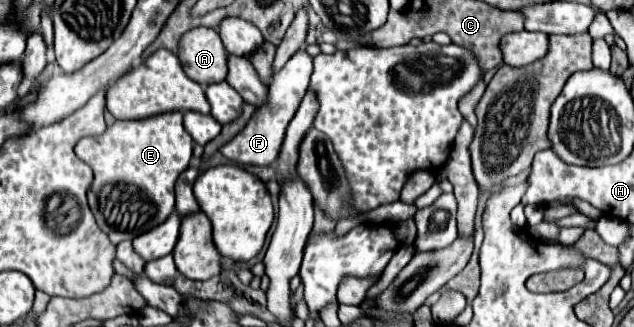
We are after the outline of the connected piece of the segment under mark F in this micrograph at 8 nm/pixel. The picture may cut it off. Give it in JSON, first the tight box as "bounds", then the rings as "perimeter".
{"bounds":[219,49,313,165],"perimeter":[[[299,49],[289,61],[287,65],[273,75],[271,85],[269,85],[269,99],[263,107],[259,107],[255,111],[255,115],[249,119],[249,123],[229,141],[225,143],[219,151],[223,153],[223,157],[227,157],[229,161],[235,161],[239,165],[271,165],[277,161],[283,137],[285,137],[285,129],[289,125],[289,121],[294,117],[307,87],[309,87],[309,77],[313,71],[313,57],[307,55],[303,49]]]}

